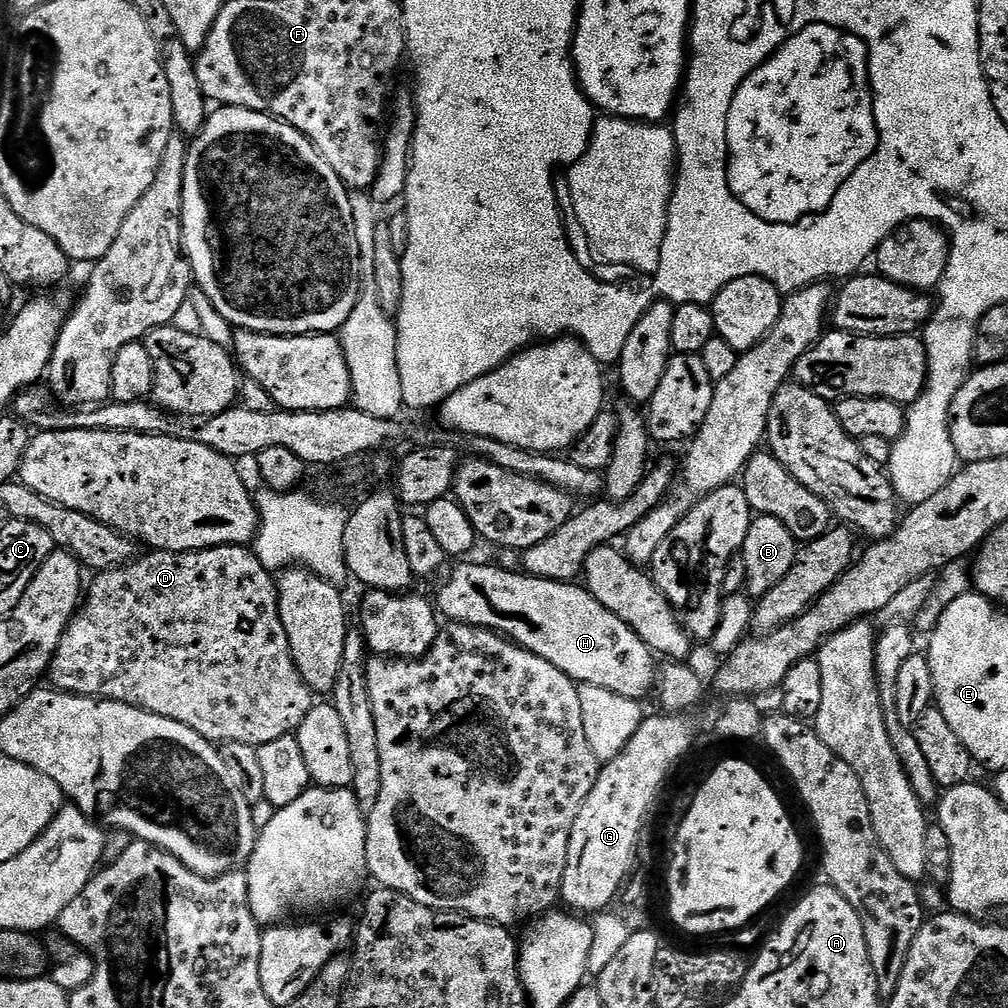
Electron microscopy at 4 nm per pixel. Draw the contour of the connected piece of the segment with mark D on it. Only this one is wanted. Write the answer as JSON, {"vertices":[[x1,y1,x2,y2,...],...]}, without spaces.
{"vertices":[[227,544,221,548,207,548,201,552,157,552,155,550,147,553,149,556,143,554,137,555,135,558,128,561,128,563,112,568,108,572,97,572,91,577,90,583,86,588,86,599,81,603,80,607,76,609,76,614,72,621,68,623,68,628,62,634,62,638,58,642,58,650,54,654,54,658,50,662,48,671,46,673,51,687,55,688,57,692,72,692,75,696,95,696,98,700,113,700,114,702,122,702,129,704,135,708,146,710,150,714,158,714,162,718,174,718,174,722,182,722,182,726,190,726,190,730,194,730,198,734,202,734,202,738,211,740,213,744,219,746,221,744,229,744,230,742,242,742,246,746,258,749,266,742,274,742,274,738,282,738,283,736,293,735,302,726,302,718,306,718,306,714,310,714,314,703,314,693,310,686,306,686,306,682,302,678,302,674,298,674,298,666,294,666,294,658,290,654,290,642,286,638,286,630,282,626,282,618,278,610,278,594,276,593,276,580,273,573,266,570,266,566,262,566,262,562,256,557,255,551,251,547,241,546,239,544]]}

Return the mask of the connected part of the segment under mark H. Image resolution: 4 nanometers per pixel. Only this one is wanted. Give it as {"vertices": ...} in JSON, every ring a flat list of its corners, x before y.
{"vertices":[[468,562,457,563,460,565,449,574,440,593,434,596,435,607,445,621,489,628,500,636,506,636,515,644,546,658,550,666,558,666,558,670,575,680,577,685,606,686,606,690,614,690,614,694,622,694,622,698,638,701,643,701,644,695,657,685,658,660,652,649,638,638,629,624,618,618,618,614,610,614,610,610,606,610,606,606,602,606,602,602,598,602,587,588,576,582,543,580,520,570,507,572,492,564,464,563]]}

